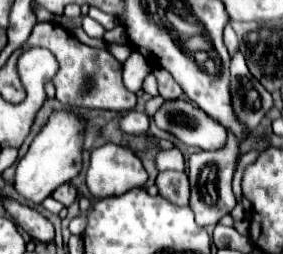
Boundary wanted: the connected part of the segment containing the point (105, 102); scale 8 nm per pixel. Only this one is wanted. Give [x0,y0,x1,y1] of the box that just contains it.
[25,22,137,112]

